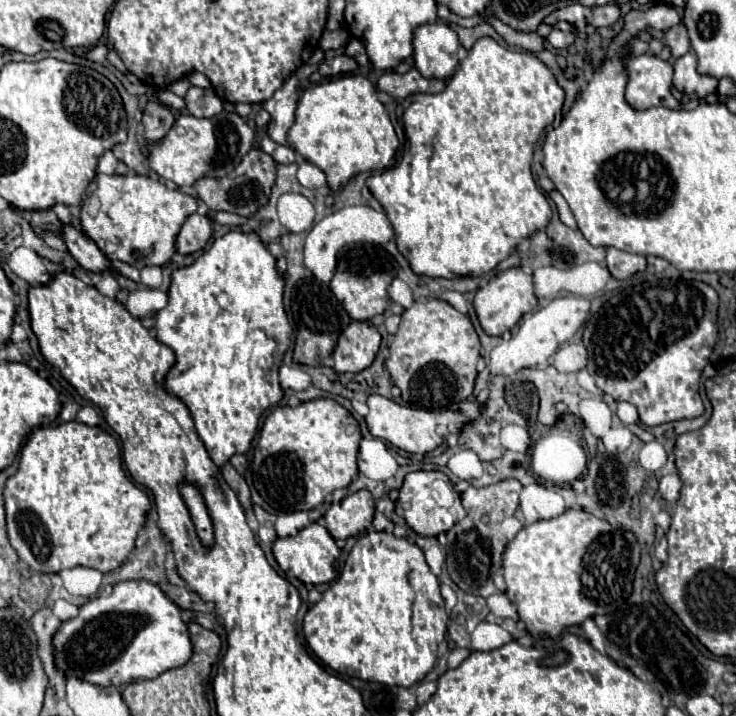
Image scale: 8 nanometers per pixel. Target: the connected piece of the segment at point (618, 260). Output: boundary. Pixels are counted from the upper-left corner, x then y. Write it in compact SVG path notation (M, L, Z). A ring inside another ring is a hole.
M607 248L607 268L617 280L623 280L627 276L633 276L635 272L643 272L647 266L645 256L631 254L617 248Z

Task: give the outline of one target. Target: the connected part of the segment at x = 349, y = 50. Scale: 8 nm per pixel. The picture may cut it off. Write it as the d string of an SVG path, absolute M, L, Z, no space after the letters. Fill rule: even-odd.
M351 38L351 40L347 42L345 54L347 54L347 56L351 56L351 58L355 58L355 60L359 62L359 66L365 66L365 64L369 62L367 52L365 52L365 46L363 46L363 44L361 44L357 38Z

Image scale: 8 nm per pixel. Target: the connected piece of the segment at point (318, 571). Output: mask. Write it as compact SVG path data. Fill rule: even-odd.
M319 522L309 524L307 528L299 530L299 534L295 534L295 536L277 538L273 542L273 554L275 554L275 560L285 574L293 574L297 580L301 580L307 586L333 582L339 574L339 562L337 562L339 548L337 548L335 540L331 538L331 534L327 532L327 528L321 526Z

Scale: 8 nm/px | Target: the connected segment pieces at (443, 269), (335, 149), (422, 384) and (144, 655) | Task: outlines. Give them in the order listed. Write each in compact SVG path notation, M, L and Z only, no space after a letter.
M481 38L467 52L467 56L459 62L459 70L455 70L455 74L451 76L451 80L447 82L447 86L445 86L445 90L441 94L413 94L413 96L409 96L403 102L405 110L403 110L403 118L401 120L403 120L407 142L409 142L409 150L405 152L405 158L401 160L399 166L389 168L389 170L385 170L381 174L369 176L367 178L367 188L371 190L371 194L383 206L389 222L393 224L395 238L397 238L397 248L409 260L411 270L415 274L425 274L425 276L431 276L431 278L483 276L483 274L491 272L501 260L505 260L511 254L511 250L523 238L527 238L535 230L541 230L543 226L547 226L547 222L552 217L552 210L549 208L549 202L545 194L537 188L529 168L531 168L531 160L533 160L535 142L539 140L545 126L553 122L557 110L561 110L563 96L565 96L563 88L557 84L557 80L551 74L551 70L539 58L535 58L531 52L505 48L498 42L495 42L493 38Z
M357 74L339 76L339 78L325 80L321 84L309 86L299 96L295 122L289 128L289 132L287 132L287 142L307 162L319 166L325 172L331 192L339 192L339 188L345 186L349 182L349 178L359 174L359 172L369 172L369 170L381 172L381 170L391 167L392 165L390 164L400 148L400 142L397 134L395 134L395 130L393 130L393 124L389 120L389 114L387 114L385 106L377 98L375 86L367 78L357 76Z
M427 298L415 302L411 308L407 308L401 314L401 324L397 334L393 336L393 342L389 346L391 356L385 362L385 368L391 374L393 384L401 390L401 396L405 402L425 408L425 410L447 410L455 408L459 402L463 402L473 392L473 384L477 378L477 360L481 356L481 344L479 336L469 320L469 316L457 312L451 304L447 304L441 298Z
M147 580L117 582L109 596L89 600L79 608L79 616L63 622L59 634L55 634L55 664L65 672L65 676L71 674L99 686L157 678L165 670L183 666L193 654L187 622L181 618L181 614L183 610L171 598L167 598L157 584Z

